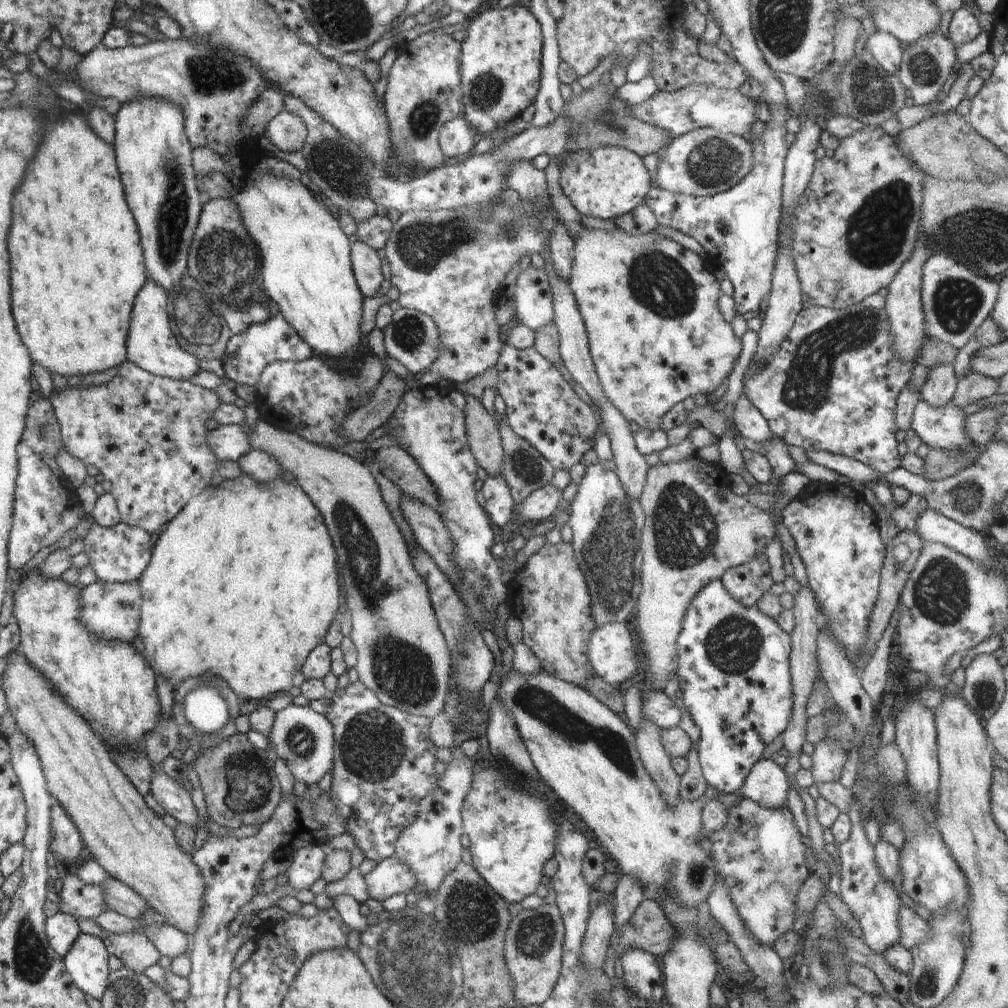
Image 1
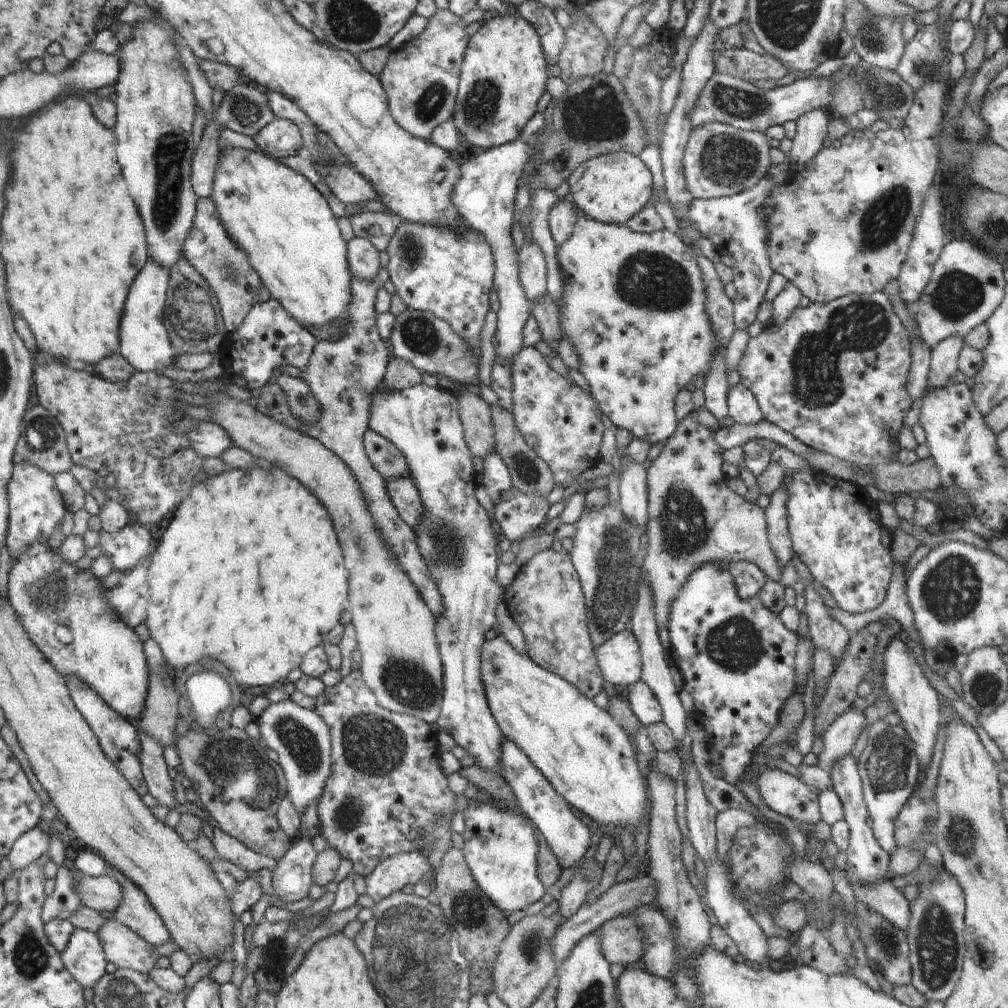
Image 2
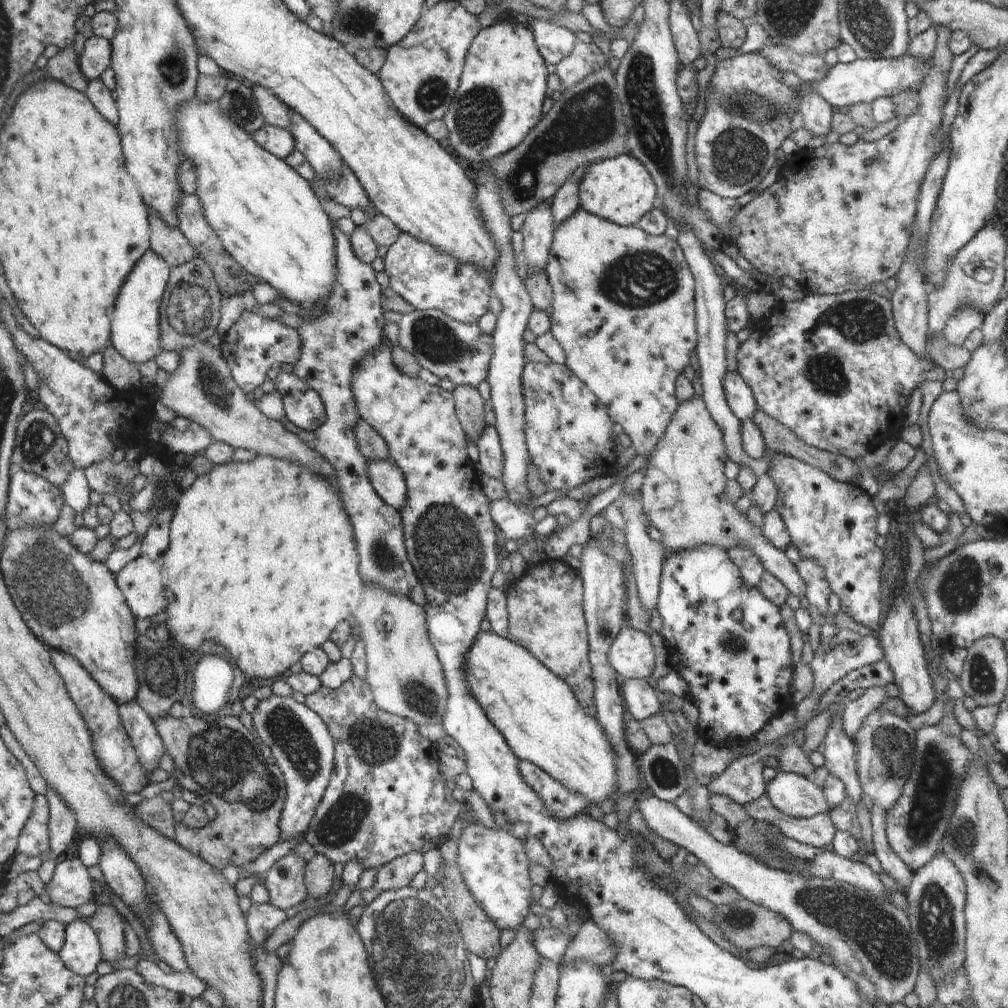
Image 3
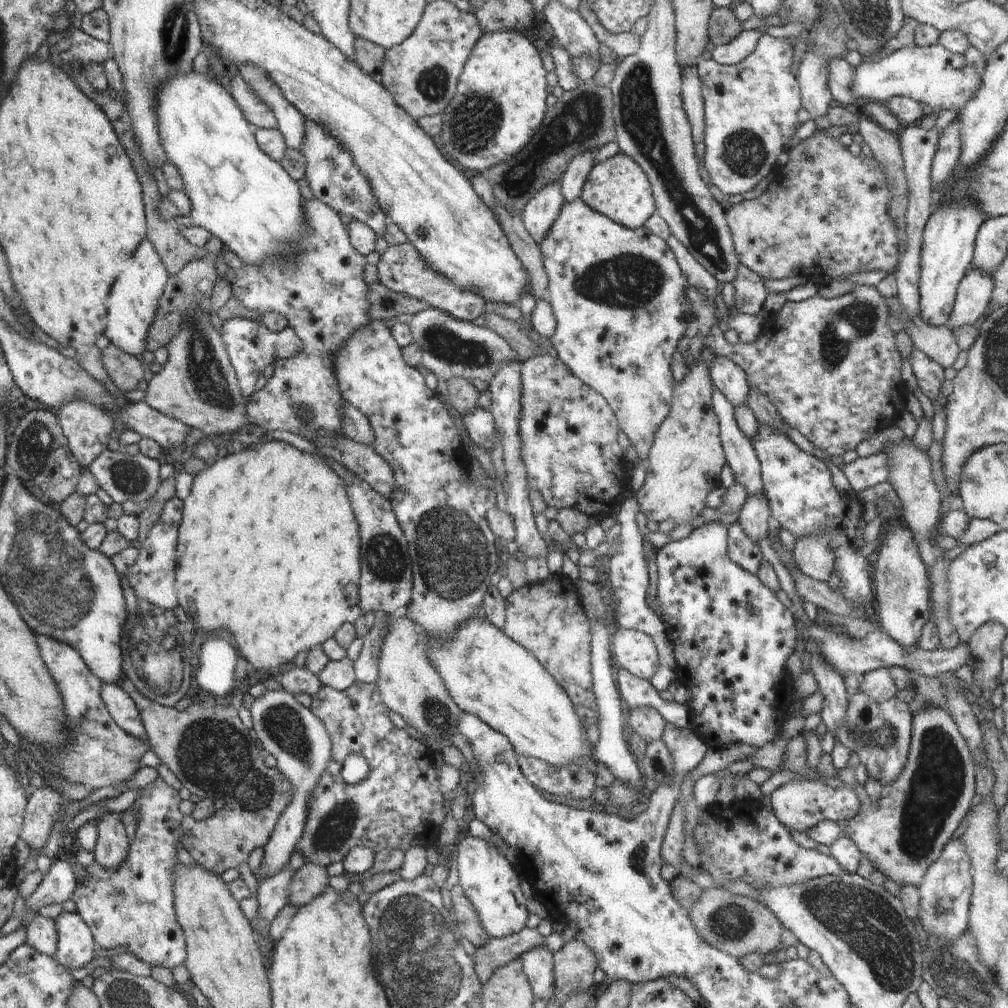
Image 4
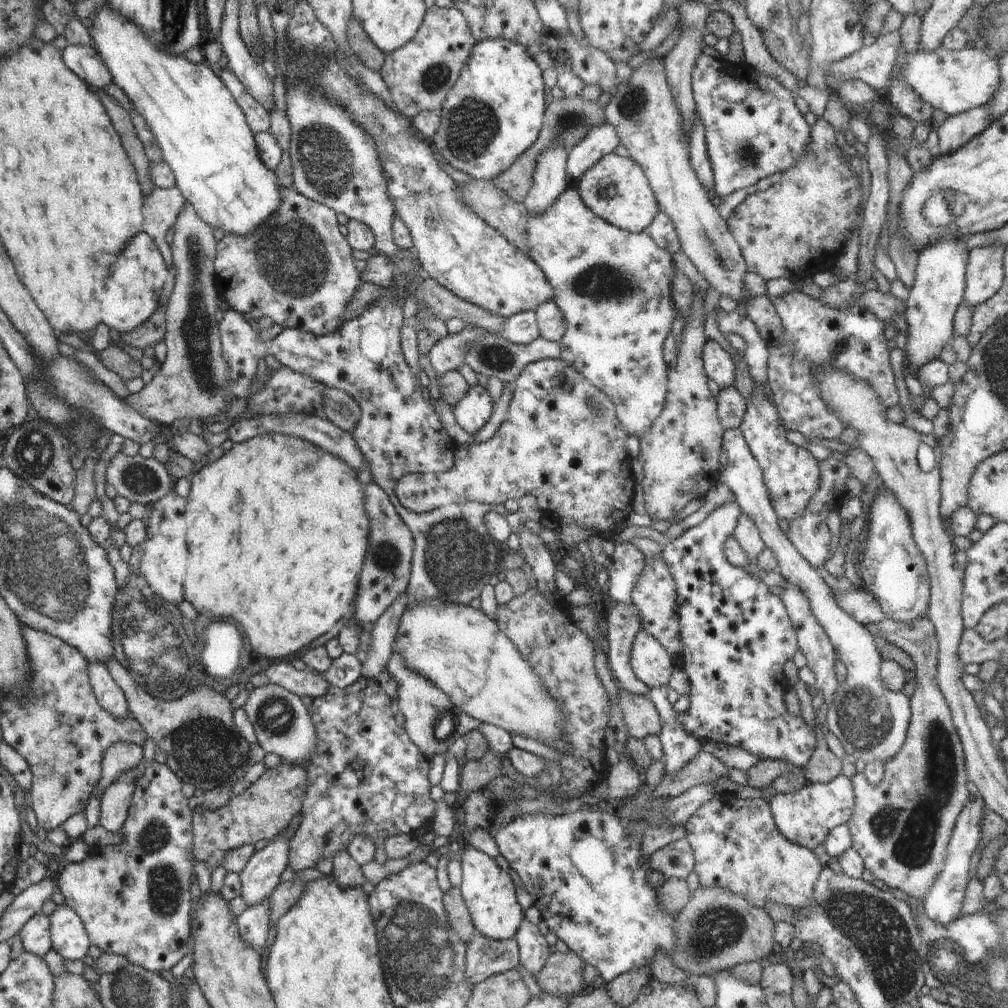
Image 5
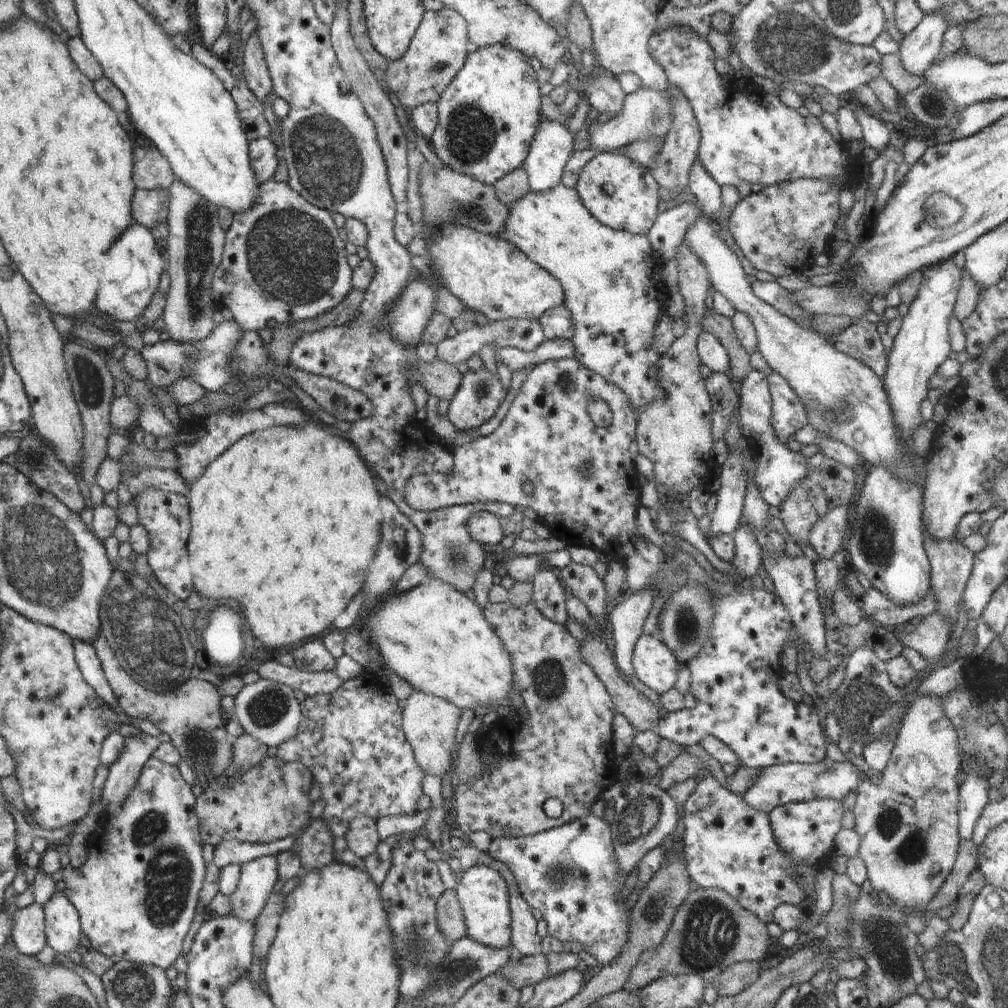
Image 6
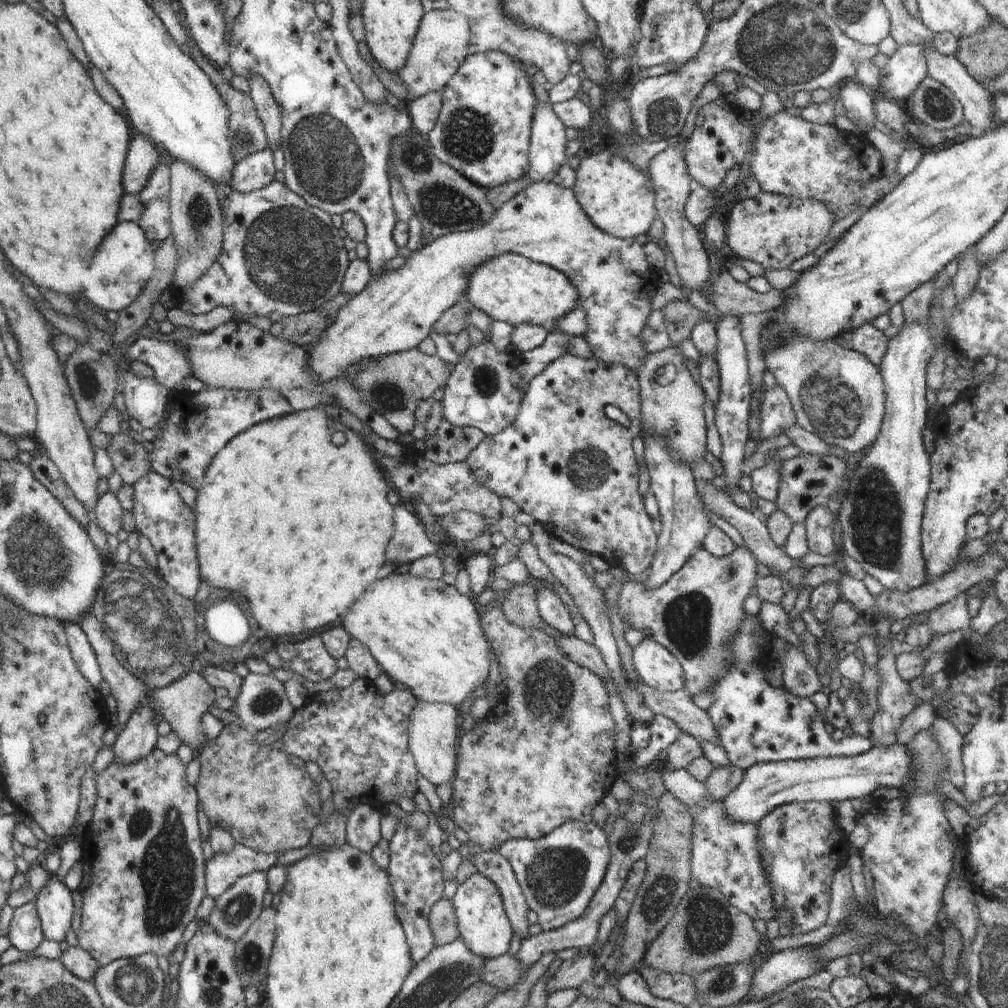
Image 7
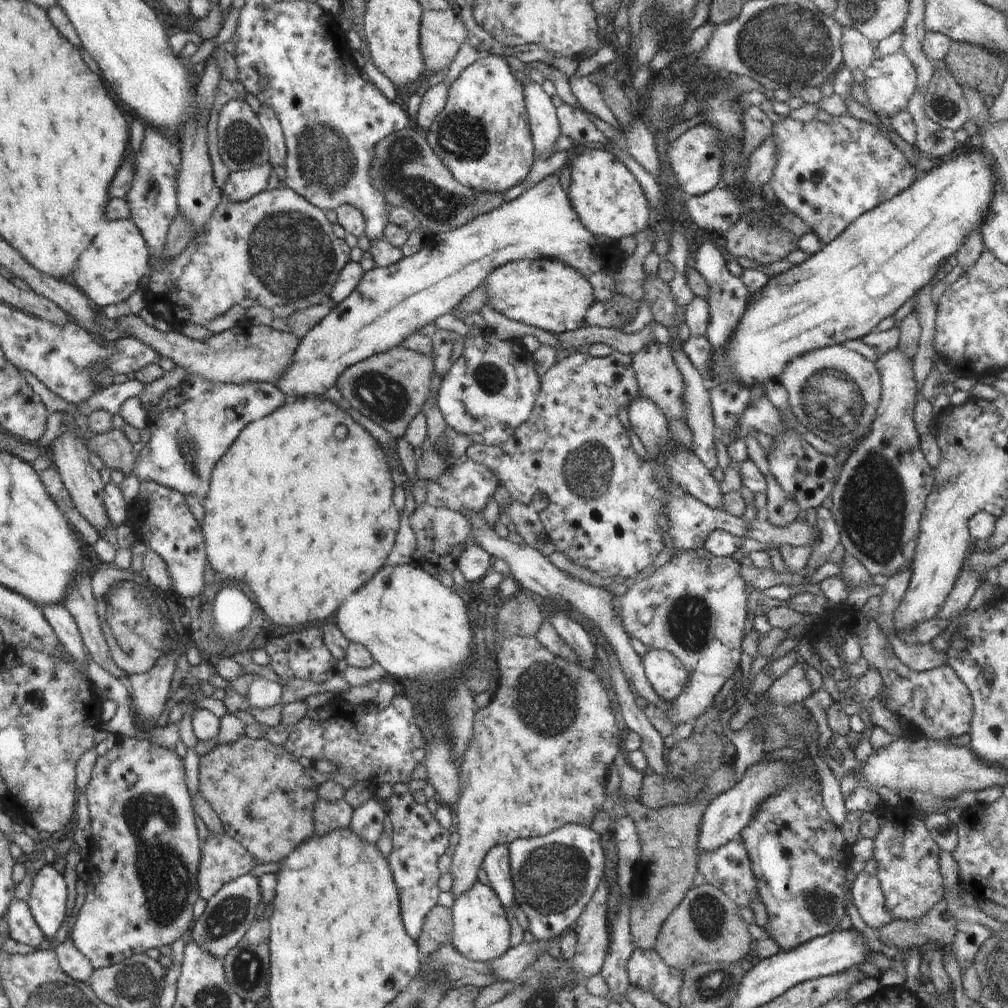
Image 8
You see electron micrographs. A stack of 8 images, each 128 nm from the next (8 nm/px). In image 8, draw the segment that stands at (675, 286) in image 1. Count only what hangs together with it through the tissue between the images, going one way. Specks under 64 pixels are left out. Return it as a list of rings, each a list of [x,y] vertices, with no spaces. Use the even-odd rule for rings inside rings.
[[[548,176],[533,188],[526,189],[515,200],[502,204],[490,213],[476,216],[462,227],[438,235],[428,235],[422,250],[417,254],[404,257],[397,264],[383,268],[374,267],[366,272],[357,288],[344,301],[336,304],[331,312],[301,339],[298,349],[293,352],[290,365],[276,378],[274,385],[286,399],[324,395],[336,385],[337,377],[346,368],[401,345],[402,340],[418,333],[425,325],[451,313],[466,296],[483,285],[494,270],[513,261],[542,258],[562,262],[588,280],[596,302],[612,302],[616,296],[620,296],[614,276],[623,273],[622,266],[626,256],[619,246],[607,244],[582,224],[566,193],[557,176]]]

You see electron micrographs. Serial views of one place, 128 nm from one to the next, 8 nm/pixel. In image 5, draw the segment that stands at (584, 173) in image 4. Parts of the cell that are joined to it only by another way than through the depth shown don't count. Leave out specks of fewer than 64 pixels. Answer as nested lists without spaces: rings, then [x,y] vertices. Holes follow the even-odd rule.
[[[608,121],[593,126],[583,140],[569,151],[566,167],[569,185],[575,186],[586,170],[603,156],[613,153],[619,144],[618,133]]]

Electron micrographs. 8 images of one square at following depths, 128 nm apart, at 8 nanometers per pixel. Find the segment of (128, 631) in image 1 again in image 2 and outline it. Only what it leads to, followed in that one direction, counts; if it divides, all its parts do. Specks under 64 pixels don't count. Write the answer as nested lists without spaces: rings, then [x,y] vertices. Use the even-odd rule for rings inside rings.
[[[152,538],[149,553],[136,566],[125,571],[114,569],[100,581],[108,604],[133,629],[142,624],[147,617],[147,606],[151,597],[147,574],[151,556],[157,546],[158,541]]]

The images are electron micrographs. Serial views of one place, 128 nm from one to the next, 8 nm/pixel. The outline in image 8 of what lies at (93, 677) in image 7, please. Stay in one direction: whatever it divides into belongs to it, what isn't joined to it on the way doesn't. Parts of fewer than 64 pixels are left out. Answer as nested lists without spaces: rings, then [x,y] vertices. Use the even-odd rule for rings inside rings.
[[[53,603],[40,608],[43,618],[60,640],[61,646],[88,670],[87,652],[81,640],[77,625],[62,603]]]

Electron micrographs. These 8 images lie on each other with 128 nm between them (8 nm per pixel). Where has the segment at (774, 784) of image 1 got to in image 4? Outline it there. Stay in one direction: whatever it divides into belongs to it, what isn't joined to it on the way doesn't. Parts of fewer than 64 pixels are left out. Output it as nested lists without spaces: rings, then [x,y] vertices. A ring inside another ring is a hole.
[[[796,779],[779,786],[770,796],[770,808],[778,822],[788,830],[807,832],[823,821],[850,820],[858,814],[859,800],[854,790],[843,781],[826,784],[824,781]]]

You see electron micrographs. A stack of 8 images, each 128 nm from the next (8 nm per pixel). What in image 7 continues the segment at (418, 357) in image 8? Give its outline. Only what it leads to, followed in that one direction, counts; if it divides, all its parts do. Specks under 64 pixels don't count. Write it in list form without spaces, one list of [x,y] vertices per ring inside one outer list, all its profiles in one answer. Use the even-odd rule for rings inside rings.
[[[414,348],[372,360],[372,364],[360,370],[360,374],[349,382],[362,394],[364,404],[376,410],[390,426],[398,430],[403,440],[411,436],[418,402],[432,400],[432,394],[446,386],[451,372],[448,363],[438,356],[428,356]]]

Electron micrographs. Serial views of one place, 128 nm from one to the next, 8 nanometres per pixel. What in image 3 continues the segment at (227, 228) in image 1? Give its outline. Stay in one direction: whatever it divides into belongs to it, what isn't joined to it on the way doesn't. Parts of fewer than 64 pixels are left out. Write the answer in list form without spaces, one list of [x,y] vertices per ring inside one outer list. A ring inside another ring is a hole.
[[[184,195],[179,200],[177,208],[177,217],[179,218],[179,228],[186,233],[187,239],[192,246],[197,248],[199,256],[204,264],[210,266],[217,282],[222,298],[233,295],[236,291],[244,291],[248,287],[248,283],[241,282],[236,276],[246,272],[243,268],[225,251],[221,240],[216,236],[208,221],[204,218],[203,209],[200,200],[196,195]]]

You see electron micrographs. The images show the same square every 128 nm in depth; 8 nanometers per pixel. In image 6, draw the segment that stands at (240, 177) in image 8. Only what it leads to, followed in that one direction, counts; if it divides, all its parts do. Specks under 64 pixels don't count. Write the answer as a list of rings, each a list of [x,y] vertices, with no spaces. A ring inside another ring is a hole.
[[[269,138],[249,142],[249,163],[259,185],[273,178],[278,168],[278,150]]]

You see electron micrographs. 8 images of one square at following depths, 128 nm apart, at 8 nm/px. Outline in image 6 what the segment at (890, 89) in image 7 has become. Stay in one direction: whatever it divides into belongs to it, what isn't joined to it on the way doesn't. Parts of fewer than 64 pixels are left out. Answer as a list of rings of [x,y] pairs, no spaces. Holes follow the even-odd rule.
[[[939,13],[926,15],[899,44],[897,53],[902,68],[910,74],[924,75],[928,67],[943,55],[942,41],[948,29],[947,20],[943,15]]]

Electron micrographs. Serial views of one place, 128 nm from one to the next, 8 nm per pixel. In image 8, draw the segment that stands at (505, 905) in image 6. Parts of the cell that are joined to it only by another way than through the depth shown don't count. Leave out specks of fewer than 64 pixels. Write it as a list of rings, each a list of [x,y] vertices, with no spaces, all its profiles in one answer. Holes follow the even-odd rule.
[[[477,881],[473,888],[455,900],[450,910],[453,917],[451,946],[461,956],[470,961],[490,963],[501,958],[511,948],[511,927],[505,908],[490,886]]]

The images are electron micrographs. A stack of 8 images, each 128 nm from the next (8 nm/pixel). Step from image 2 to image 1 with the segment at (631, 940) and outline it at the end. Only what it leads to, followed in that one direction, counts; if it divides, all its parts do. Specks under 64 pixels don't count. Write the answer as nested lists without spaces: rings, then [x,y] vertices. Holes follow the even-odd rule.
[[[646,897],[627,924],[618,928],[614,926],[609,946],[612,946],[616,960],[630,949],[643,950],[660,958],[660,953],[669,951],[674,939],[671,921],[654,899]]]

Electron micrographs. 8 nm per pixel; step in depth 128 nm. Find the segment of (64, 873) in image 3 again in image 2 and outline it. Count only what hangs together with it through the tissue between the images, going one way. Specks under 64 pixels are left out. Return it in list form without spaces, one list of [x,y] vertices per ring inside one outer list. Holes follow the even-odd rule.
[[[75,866],[68,870],[75,876],[73,889],[82,901],[82,905],[99,913],[103,910],[110,911],[118,908],[122,889],[110,875],[88,876]]]

